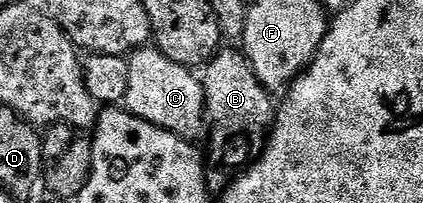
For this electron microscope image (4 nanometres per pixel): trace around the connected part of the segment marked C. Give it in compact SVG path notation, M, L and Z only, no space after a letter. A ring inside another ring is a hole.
M153 44L134 50L128 55L127 61L129 76L124 105L130 114L135 114L159 128L170 130L180 138L197 140L201 133L206 133L205 84L198 75L197 78L193 75L196 73L190 67L180 66Z

